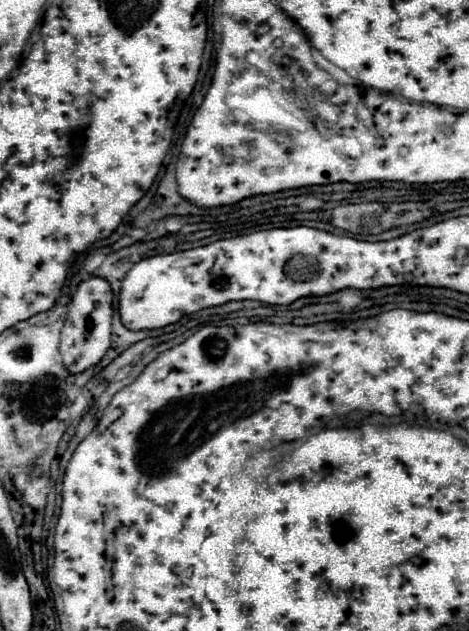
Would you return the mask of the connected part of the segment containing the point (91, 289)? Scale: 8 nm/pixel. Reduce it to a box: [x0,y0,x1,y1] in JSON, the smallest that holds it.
[59,277,113,373]

